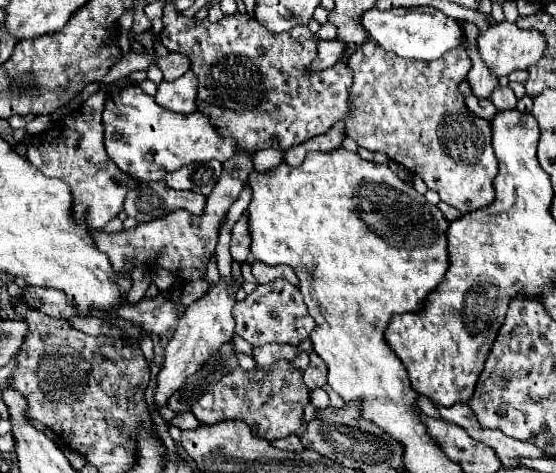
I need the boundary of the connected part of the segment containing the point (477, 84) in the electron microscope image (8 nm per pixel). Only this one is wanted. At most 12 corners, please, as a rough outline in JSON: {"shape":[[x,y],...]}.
{"shape":[[467,49],[473,67],[467,75],[471,91],[489,99],[499,79],[489,73],[475,49]]}

